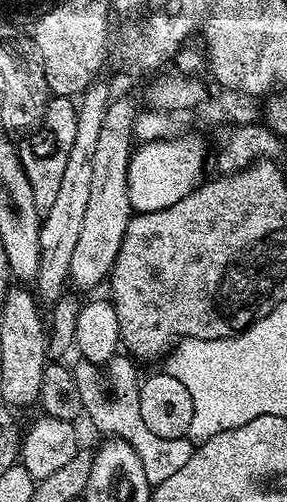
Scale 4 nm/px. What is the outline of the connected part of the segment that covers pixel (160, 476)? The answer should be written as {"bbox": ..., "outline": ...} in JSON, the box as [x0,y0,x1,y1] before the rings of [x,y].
{"bbox":[75,355,188,485],"outline":[[[119,355],[111,359],[109,368],[111,368],[111,381],[113,383],[114,397],[110,398],[106,393],[97,387],[95,381],[96,366],[89,362],[82,362],[81,366],[76,366],[75,379],[78,381],[78,389],[81,394],[84,414],[89,417],[94,427],[103,432],[101,434],[120,438],[135,447],[138,456],[141,457],[143,468],[145,469],[146,479],[152,485],[158,485],[165,481],[167,477],[181,469],[185,458],[185,450],[188,440],[186,438],[163,438],[158,437],[157,433],[150,431],[146,422],[142,420],[140,395],[139,395],[139,377],[136,377],[133,369],[134,362],[125,355]]]}

